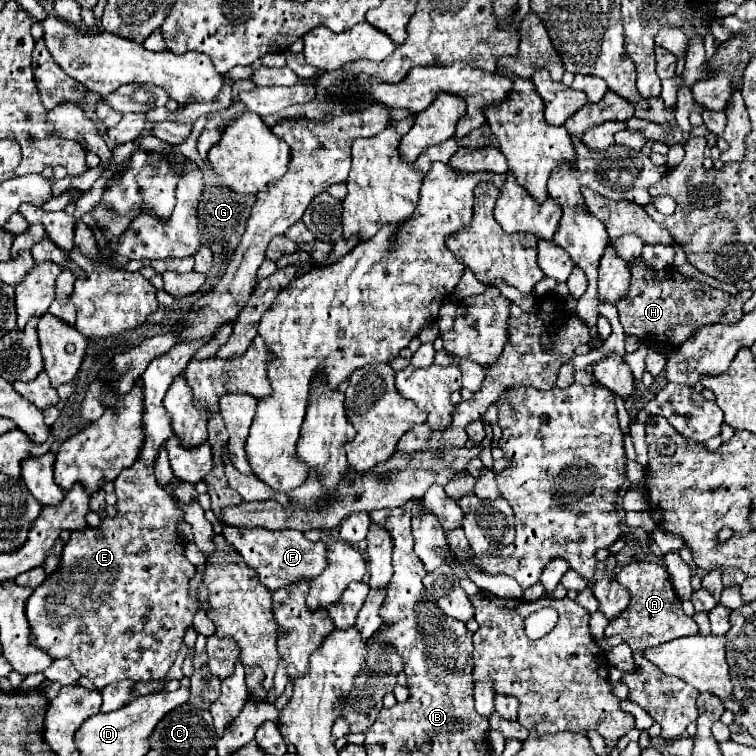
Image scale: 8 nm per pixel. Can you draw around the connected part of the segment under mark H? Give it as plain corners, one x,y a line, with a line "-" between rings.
639,258
631,268
629,294
617,304
617,310
625,334
633,334
641,340
645,338
647,342
655,342
659,346
675,348
681,346
687,338
691,338
691,334
695,334
695,330
699,330
705,324
715,324
715,322
733,324
741,320
743,316
741,306
747,298
751,298
751,294
753,294
751,290
745,290
739,292
737,296
731,296
697,280
689,280
673,268
653,272

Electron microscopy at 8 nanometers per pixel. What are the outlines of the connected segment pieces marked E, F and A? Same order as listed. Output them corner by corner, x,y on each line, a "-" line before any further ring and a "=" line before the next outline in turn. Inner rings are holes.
193,340
175,344
169,352
157,356
149,362
147,370
143,372
143,432
145,442
141,456
135,460
133,466
123,470
115,480
115,494
117,494
117,518
105,518
99,528
87,528
85,532
73,532
71,540
63,548
61,564
55,574
47,576
45,582
31,594
27,600
27,618
31,626
31,642
45,650
53,660
55,658
69,658
73,666
95,682
97,690
103,690
111,682
119,682
125,678
131,680
157,680
167,674
171,664
175,662
179,644
183,640
185,630
193,622
193,614
201,606
199,602
187,596
187,584
195,576
195,566
185,560
183,556
183,538
177,534
177,520
181,518
181,508
177,506
175,498
157,482
153,474
153,460
157,456
159,446
171,436
171,420
163,408
163,396
169,384
185,370
191,356
205,344
207,340
-
61,584
101,584
107,592
93,610
85,614
67,614
65,618
57,616
51,610
41,608
41,602
61,602
=
225,526
223,528
223,534
227,538
227,542
243,556
243,560
257,570
259,574
259,580
271,590
279,590
279,588
285,588
289,584
295,584
299,580
305,580
309,582
309,578
317,578
325,566
327,566
327,544
317,540
317,542
311,542
307,540
299,530
267,530
267,528
235,528
235,526
=
633,560
617,572
615,580
629,590
631,604
625,612
609,622
609,626
605,628
605,636
619,634
627,644
663,644
681,636
697,634
697,624
693,622
693,618
683,614
681,600
677,598
669,574
663,566
645,560

